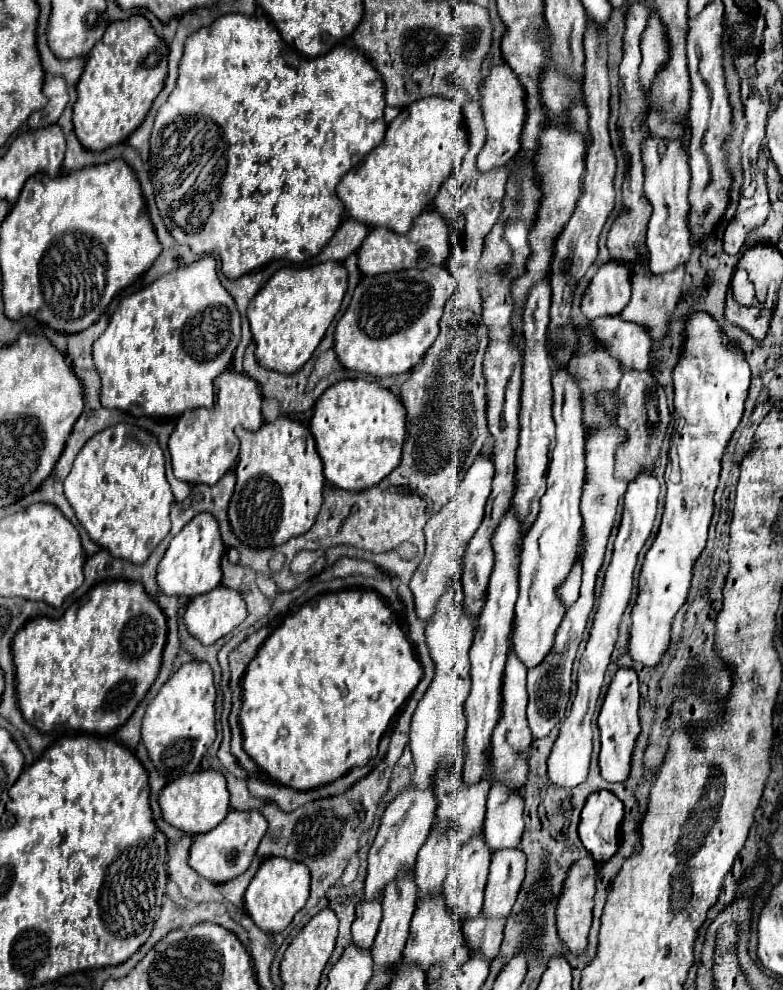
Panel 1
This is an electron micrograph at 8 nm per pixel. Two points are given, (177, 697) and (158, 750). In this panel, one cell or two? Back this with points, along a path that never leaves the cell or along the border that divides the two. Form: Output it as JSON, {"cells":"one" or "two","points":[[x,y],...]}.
{"cells":"one","points":[[184,710],[158,738],[151,747]]}

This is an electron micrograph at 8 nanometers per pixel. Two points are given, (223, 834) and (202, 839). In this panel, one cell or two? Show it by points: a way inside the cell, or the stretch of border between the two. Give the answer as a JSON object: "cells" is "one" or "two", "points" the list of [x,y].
{"cells":"one","points":[[212,840]]}

